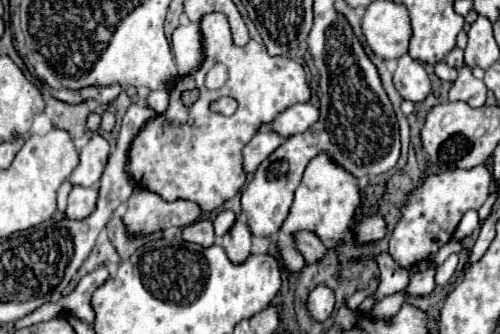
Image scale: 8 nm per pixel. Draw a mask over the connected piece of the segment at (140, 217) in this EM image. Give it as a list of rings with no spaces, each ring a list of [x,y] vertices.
[[[135,187],[133,195],[127,201],[127,213],[123,215],[123,225],[125,225],[125,231],[131,237],[141,237],[141,235],[151,235],[151,233],[157,233],[157,231],[163,231],[163,229],[169,229],[169,227],[187,227],[187,225],[195,223],[197,219],[201,219],[201,215],[203,215],[201,207],[193,201],[173,201],[173,203],[169,203],[149,189]]]

